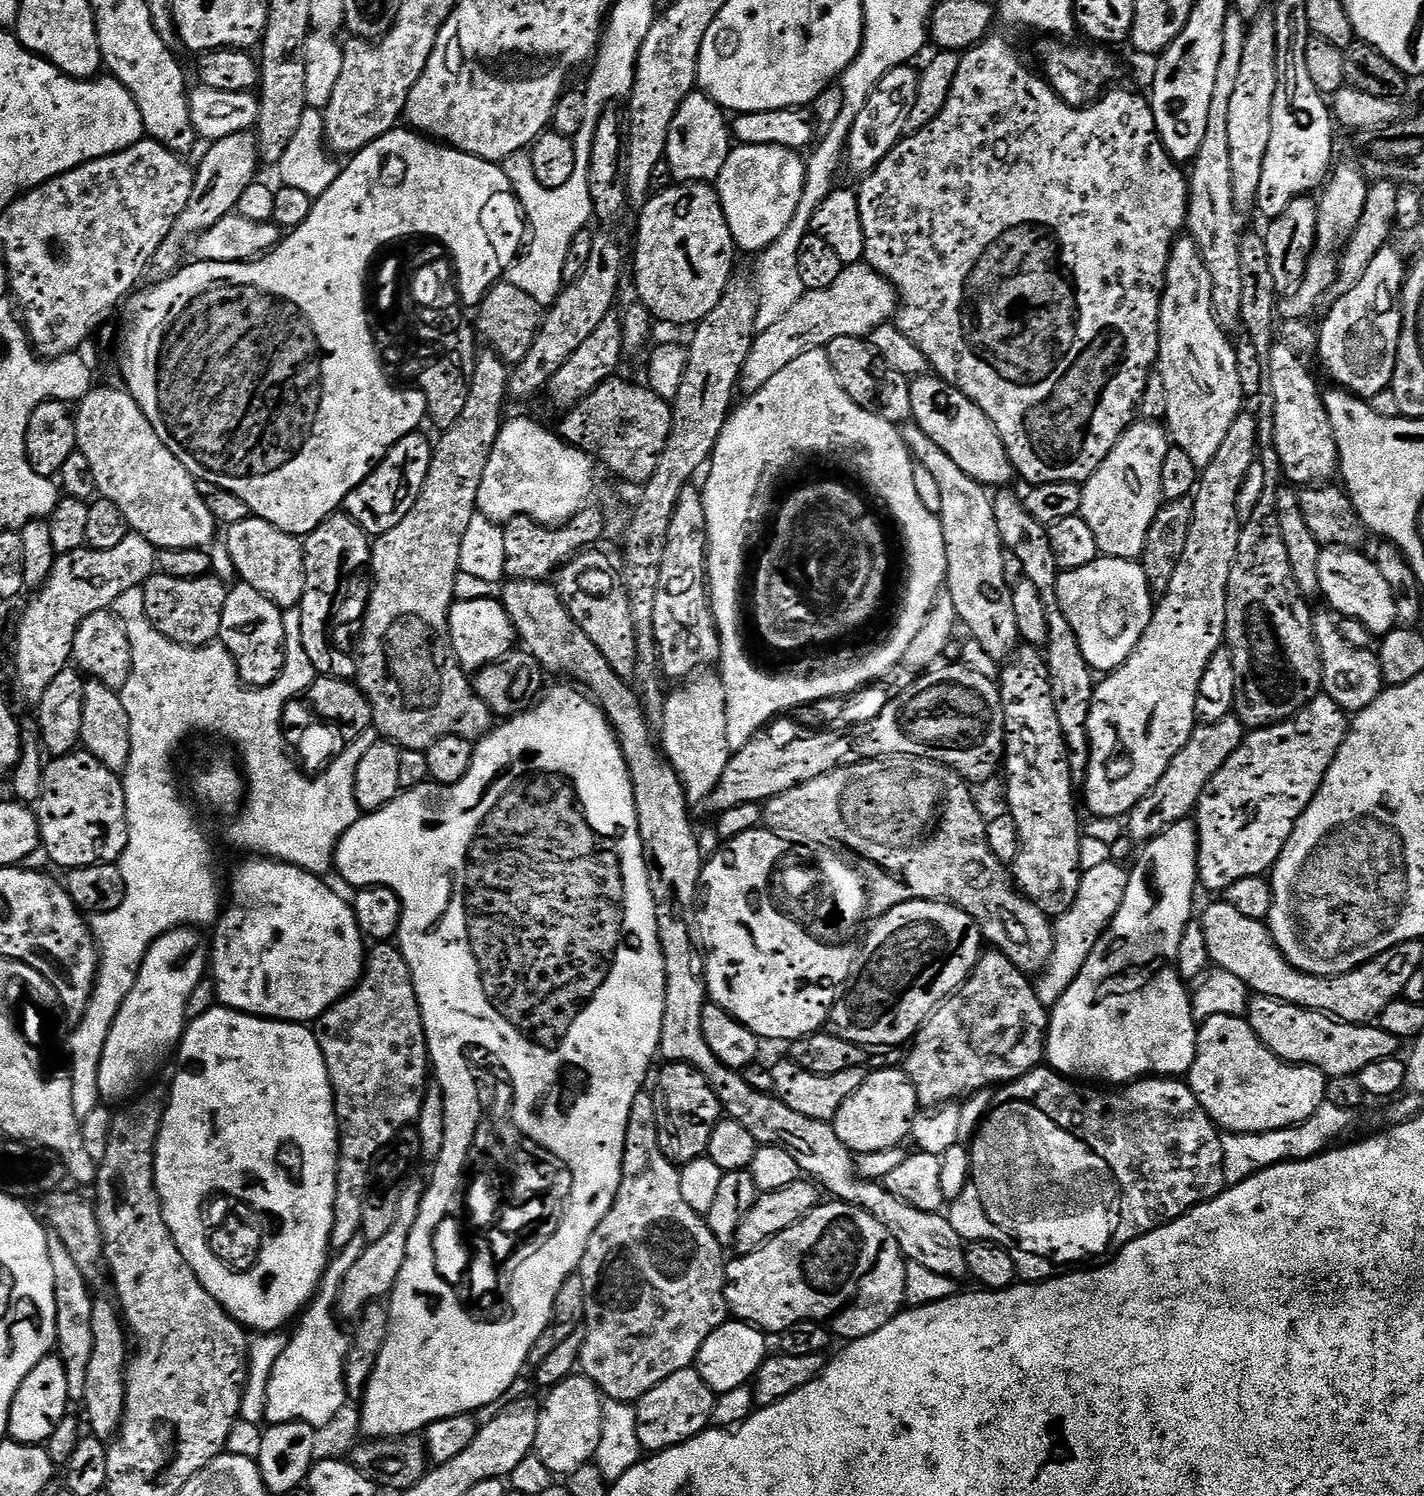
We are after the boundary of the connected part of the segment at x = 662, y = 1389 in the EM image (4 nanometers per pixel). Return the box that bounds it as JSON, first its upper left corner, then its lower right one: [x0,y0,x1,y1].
[635,1367,717,1454]

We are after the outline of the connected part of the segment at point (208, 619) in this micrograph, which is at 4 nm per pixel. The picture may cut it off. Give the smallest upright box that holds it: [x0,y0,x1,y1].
[142,574,226,648]

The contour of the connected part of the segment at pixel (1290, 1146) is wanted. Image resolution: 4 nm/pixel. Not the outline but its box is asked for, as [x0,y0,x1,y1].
[1220,1100,1354,1185]

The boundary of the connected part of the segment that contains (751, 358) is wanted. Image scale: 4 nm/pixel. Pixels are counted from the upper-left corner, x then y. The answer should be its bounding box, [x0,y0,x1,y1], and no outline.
[739,262,897,394]

